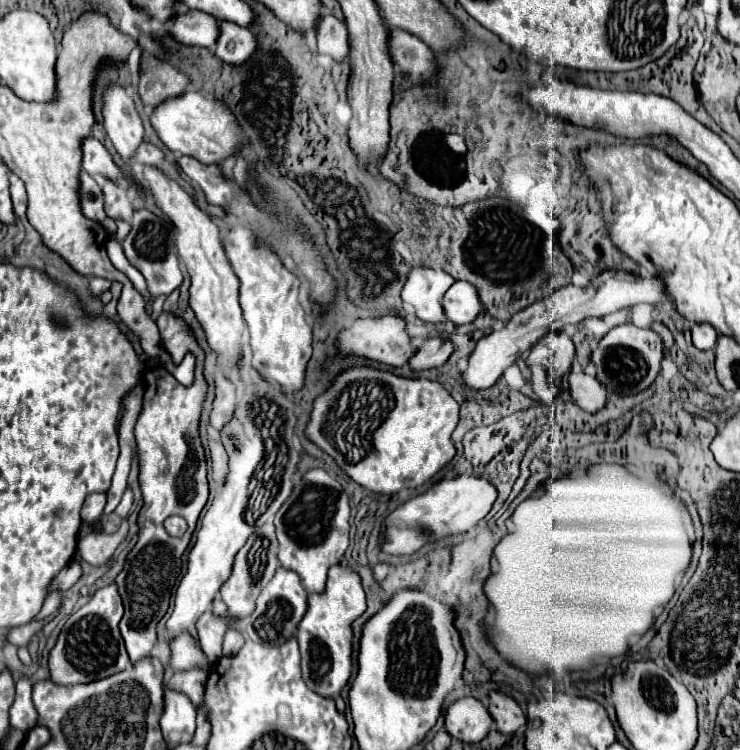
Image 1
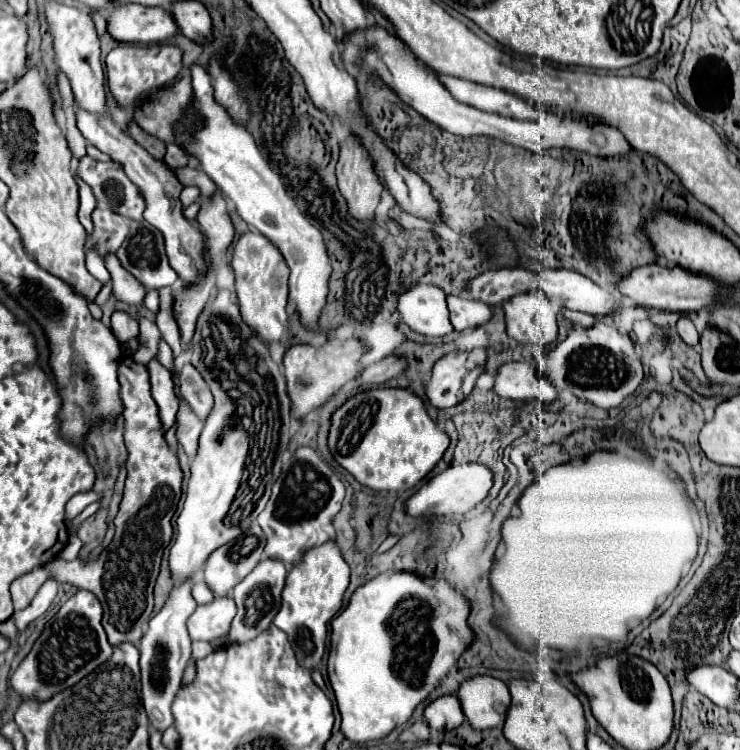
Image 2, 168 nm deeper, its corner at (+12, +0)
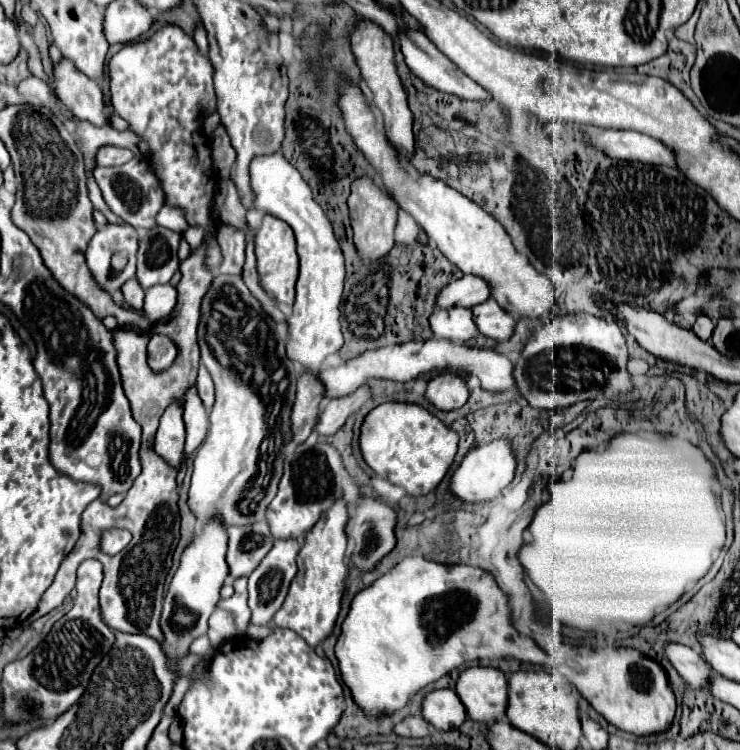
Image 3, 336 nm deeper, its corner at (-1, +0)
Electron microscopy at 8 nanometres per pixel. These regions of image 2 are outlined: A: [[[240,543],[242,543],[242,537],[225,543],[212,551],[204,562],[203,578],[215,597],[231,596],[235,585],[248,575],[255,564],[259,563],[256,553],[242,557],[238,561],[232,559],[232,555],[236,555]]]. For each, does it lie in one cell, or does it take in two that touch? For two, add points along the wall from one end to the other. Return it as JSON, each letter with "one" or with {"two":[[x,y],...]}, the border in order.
{"A":"one"}

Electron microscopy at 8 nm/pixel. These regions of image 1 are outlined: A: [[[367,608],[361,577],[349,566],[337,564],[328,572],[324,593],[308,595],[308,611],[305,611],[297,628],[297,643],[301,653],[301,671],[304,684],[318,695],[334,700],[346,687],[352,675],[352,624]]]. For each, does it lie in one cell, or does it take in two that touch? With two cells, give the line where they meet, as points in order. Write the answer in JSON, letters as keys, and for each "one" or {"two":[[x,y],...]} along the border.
{"A":"one"}

